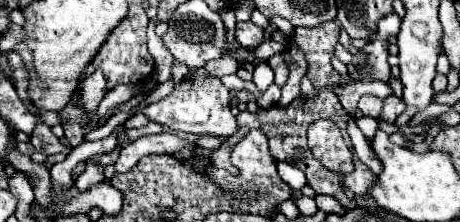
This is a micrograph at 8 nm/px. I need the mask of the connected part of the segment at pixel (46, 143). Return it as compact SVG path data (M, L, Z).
M39 123L35 127L35 131L31 133L31 143L35 147L35 151L41 151L45 155L69 155L71 149L67 145L63 145L53 133L51 133L51 127L45 125L45 123Z

